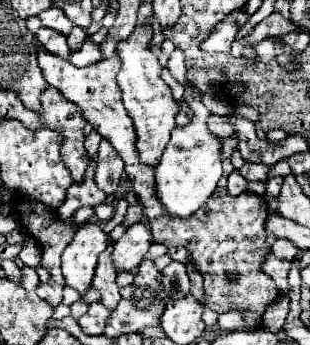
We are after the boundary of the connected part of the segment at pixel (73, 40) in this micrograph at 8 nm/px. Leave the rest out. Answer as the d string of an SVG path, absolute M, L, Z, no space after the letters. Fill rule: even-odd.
M73 27L73 31L71 31L71 33L69 33L69 37L67 37L69 47L71 47L71 49L79 49L79 47L83 45L85 37L87 37L87 33L85 33L81 27Z

